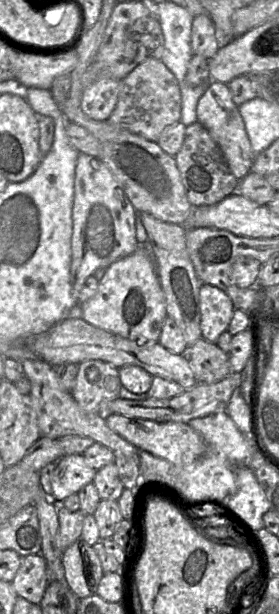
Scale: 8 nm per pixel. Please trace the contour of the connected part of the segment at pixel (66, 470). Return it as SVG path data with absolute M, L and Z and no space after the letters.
M82 454L65 455L57 462L51 479L52 503L58 509L63 500L92 483L96 470L86 461Z

